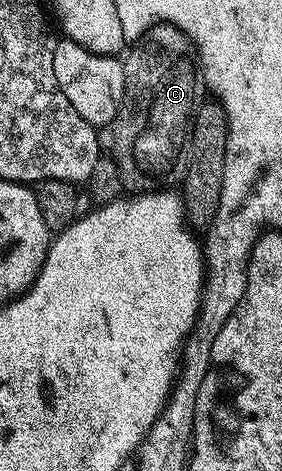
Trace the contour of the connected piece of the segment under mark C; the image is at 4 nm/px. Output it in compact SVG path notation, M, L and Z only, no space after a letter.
M162 24L149 29L127 53L128 58L123 58L122 61L124 98L120 100L120 106L111 123L99 130L100 147L106 157L117 165L123 188L129 194L168 191L179 186L186 175L196 113L206 97L196 45L178 27Z

